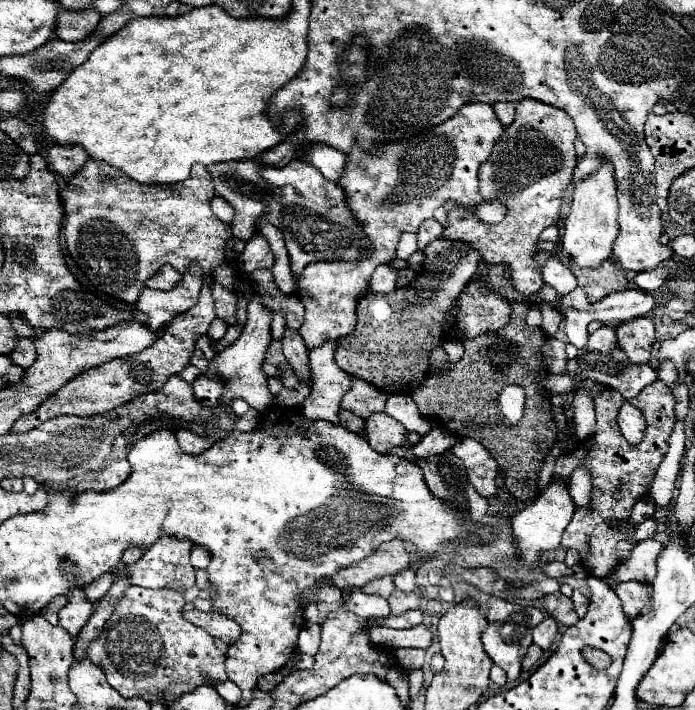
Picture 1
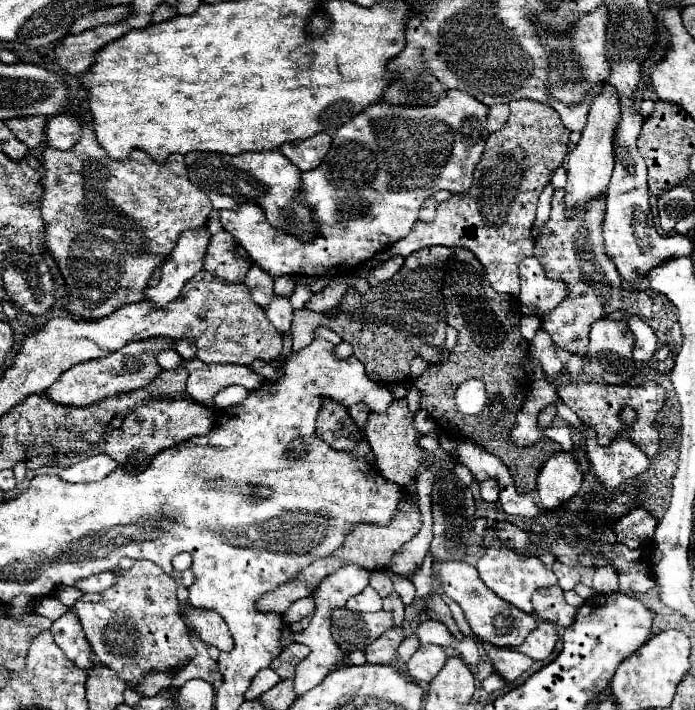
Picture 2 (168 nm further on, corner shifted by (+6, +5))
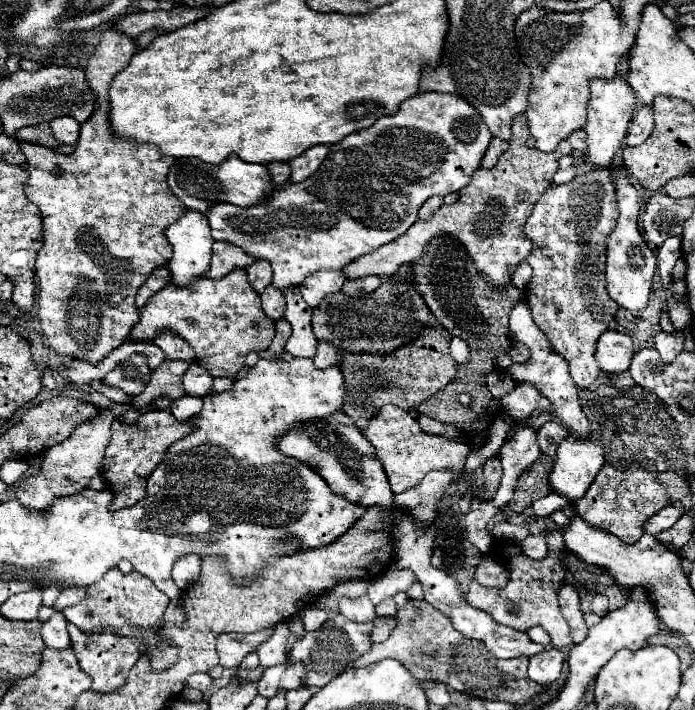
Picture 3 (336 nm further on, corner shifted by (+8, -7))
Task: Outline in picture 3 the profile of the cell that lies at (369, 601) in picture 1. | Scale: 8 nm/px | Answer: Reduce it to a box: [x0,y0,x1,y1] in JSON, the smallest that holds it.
[339,596,377,622]

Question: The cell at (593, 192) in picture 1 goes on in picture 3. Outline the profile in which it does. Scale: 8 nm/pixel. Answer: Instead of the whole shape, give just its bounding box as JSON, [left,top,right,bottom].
[585,74,637,168]

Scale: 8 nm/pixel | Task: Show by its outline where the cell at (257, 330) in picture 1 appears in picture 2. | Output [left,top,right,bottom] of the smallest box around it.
[245,264,273,310]

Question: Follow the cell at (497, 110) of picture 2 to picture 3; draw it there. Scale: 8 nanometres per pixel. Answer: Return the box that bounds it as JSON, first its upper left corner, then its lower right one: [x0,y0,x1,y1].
[481,138,507,168]

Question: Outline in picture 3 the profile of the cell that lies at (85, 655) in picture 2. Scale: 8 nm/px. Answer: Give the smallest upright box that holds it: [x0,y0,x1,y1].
[41,612,71,650]

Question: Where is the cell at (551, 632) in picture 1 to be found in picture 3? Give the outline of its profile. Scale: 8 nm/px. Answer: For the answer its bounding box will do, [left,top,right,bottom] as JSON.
[529,648,565,686]

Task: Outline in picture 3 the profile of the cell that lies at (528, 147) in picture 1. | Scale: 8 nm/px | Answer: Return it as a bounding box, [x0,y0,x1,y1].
[343,114,573,288]

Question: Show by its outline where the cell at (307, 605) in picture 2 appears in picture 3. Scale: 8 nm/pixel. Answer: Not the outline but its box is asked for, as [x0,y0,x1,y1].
[303,608,329,632]

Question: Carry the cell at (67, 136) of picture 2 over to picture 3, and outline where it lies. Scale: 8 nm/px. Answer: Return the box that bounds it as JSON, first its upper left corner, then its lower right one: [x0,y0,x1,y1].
[51,116,79,144]

